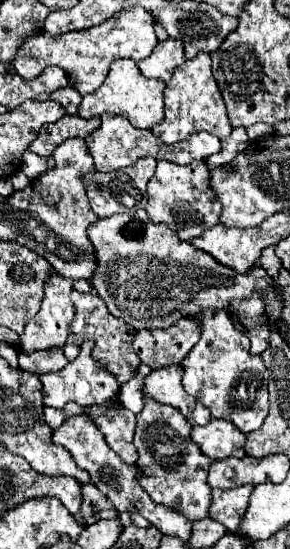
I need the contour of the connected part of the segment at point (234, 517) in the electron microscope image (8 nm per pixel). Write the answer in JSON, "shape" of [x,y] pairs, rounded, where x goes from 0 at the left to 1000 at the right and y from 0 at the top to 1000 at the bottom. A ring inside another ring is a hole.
{"shape":[[[821,885],[793,893],[731,893],[731,918],[717,940],[766,951],[786,969],[807,969],[828,958],[834,936],[855,925],[855,907],[869,885]]]}

